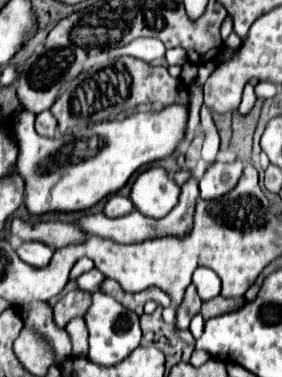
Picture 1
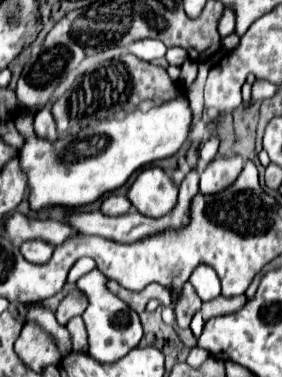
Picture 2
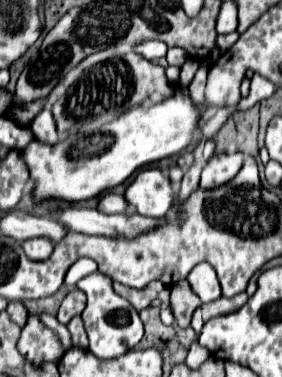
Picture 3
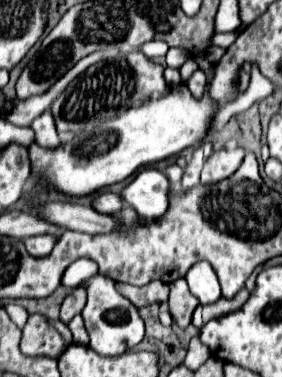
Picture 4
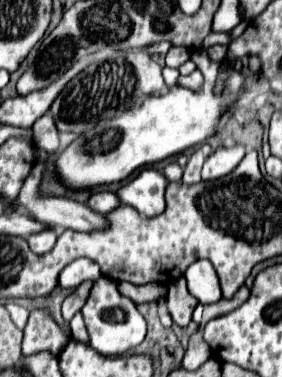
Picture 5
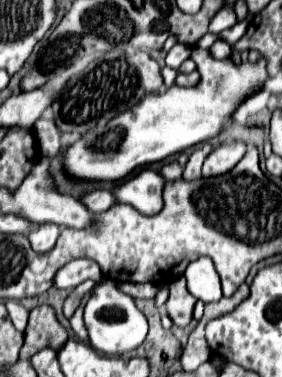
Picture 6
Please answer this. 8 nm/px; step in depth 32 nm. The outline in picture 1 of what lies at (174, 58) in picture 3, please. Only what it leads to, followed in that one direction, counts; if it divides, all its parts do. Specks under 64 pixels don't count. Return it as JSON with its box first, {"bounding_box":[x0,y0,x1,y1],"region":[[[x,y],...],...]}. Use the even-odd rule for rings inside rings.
{"bounding_box":[166,48,186,66],"region":[[[170,48],[170,50],[166,50],[166,60],[168,60],[168,64],[182,66],[186,62],[186,50],[184,48]]]}

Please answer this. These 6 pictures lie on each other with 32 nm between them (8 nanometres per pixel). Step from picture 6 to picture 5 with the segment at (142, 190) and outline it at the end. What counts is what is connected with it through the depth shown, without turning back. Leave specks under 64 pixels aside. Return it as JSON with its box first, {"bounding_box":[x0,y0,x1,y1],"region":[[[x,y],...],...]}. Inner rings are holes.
{"bounding_box":[116,168,168,218],"region":[[[144,168],[136,178],[132,178],[132,182],[124,184],[116,194],[120,196],[122,204],[130,204],[142,216],[150,218],[164,212],[166,184],[168,182],[162,172],[154,168]]]}

